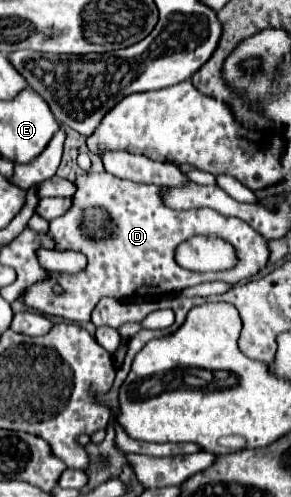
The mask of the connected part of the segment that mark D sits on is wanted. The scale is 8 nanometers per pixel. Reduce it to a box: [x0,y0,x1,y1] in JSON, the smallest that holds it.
[21,173,269,323]

